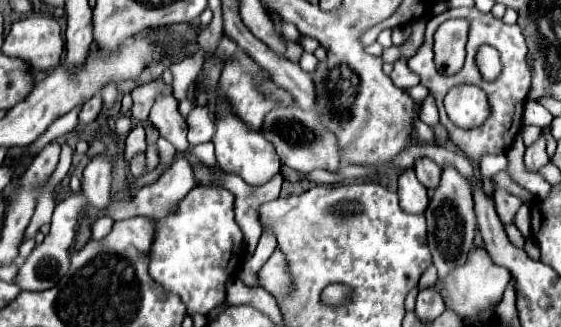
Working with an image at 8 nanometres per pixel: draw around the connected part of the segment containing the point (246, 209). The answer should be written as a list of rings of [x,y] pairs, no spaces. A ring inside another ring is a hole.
[[[216,167],[216,185],[224,187],[236,195],[236,223],[240,225],[240,229],[244,233],[244,245],[246,245],[248,257],[254,253],[260,233],[262,233],[260,221],[258,221],[258,209],[262,203],[278,199],[282,181],[284,181],[284,177],[282,177],[282,173],[278,173],[268,183],[264,183],[260,187],[250,187],[240,177],[236,177],[232,173],[224,173],[222,169]]]

